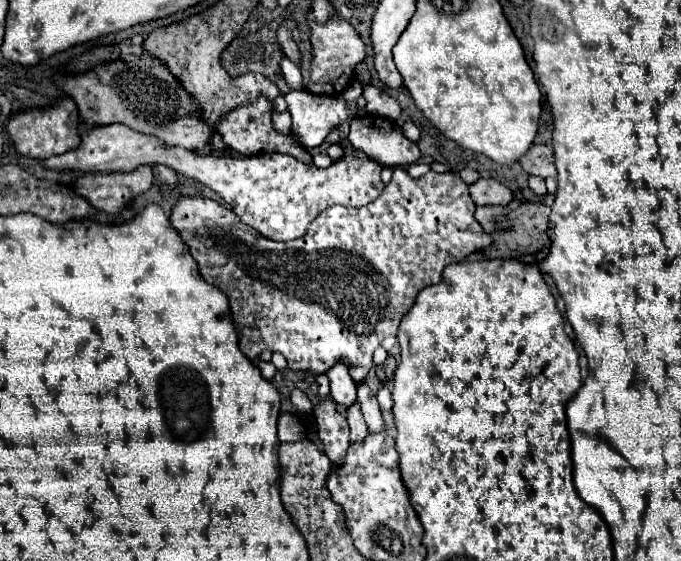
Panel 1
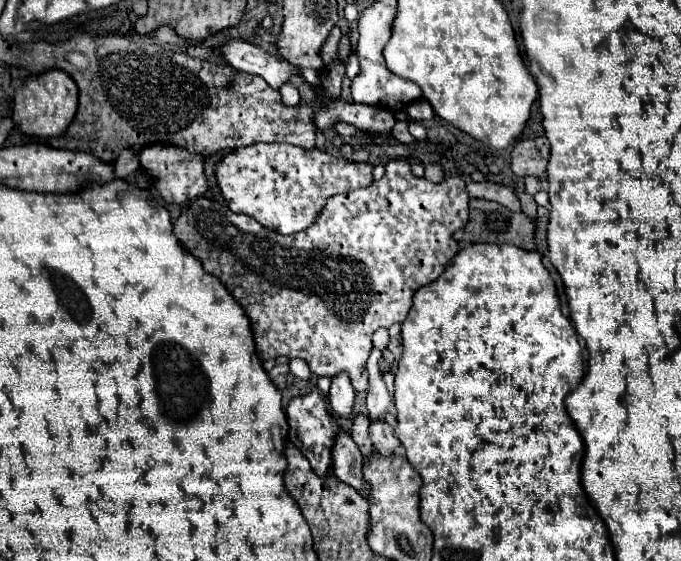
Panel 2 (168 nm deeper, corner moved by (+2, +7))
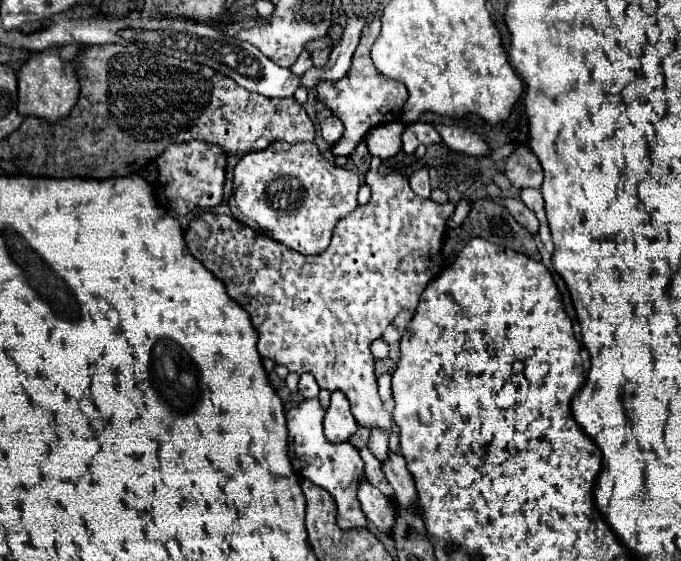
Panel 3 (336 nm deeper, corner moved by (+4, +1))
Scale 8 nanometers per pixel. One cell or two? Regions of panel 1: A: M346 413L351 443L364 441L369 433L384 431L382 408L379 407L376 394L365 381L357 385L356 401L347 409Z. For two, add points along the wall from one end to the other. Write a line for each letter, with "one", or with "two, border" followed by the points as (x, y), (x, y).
A: two, border (355, 401), (359, 404), (360, 412), (370, 432)

